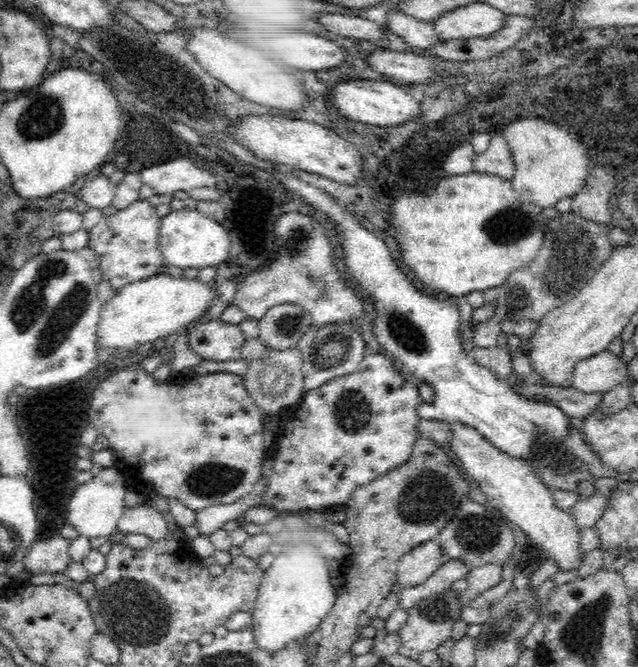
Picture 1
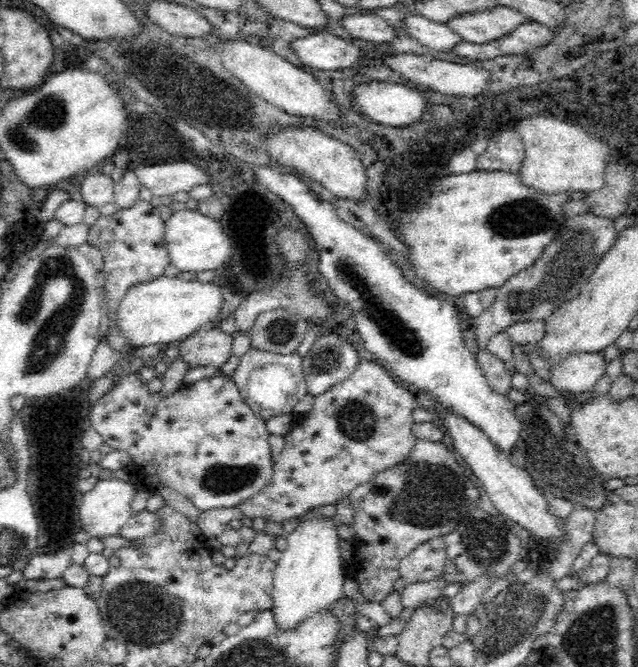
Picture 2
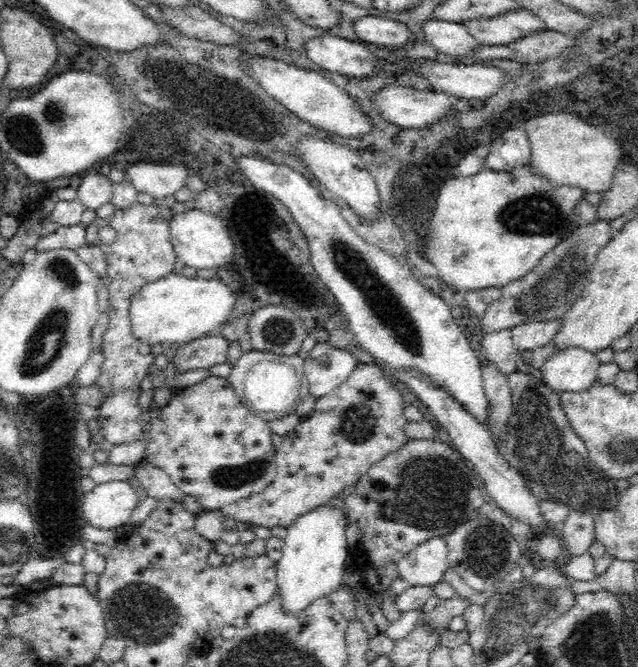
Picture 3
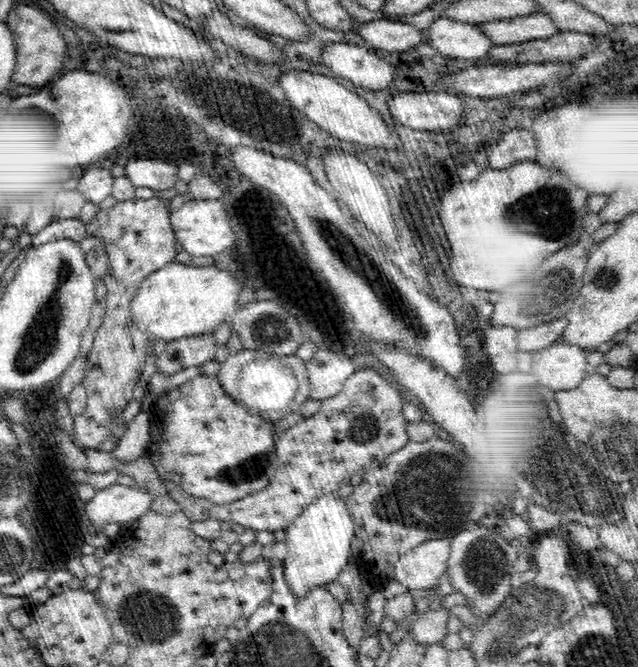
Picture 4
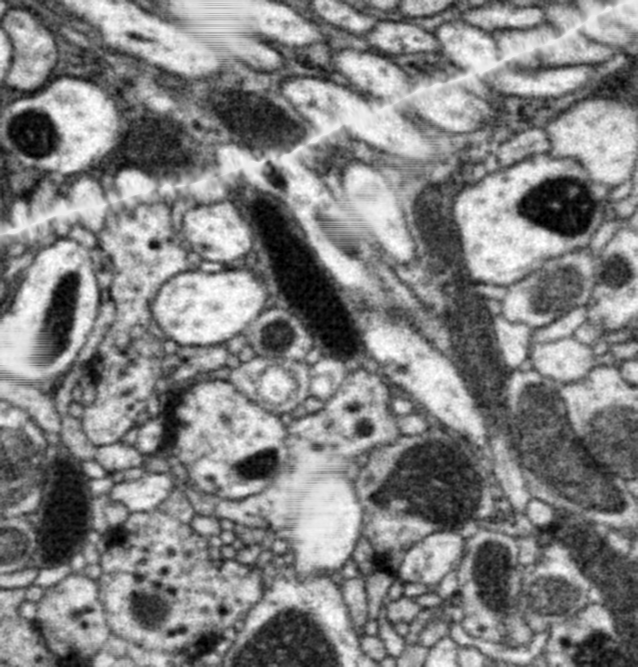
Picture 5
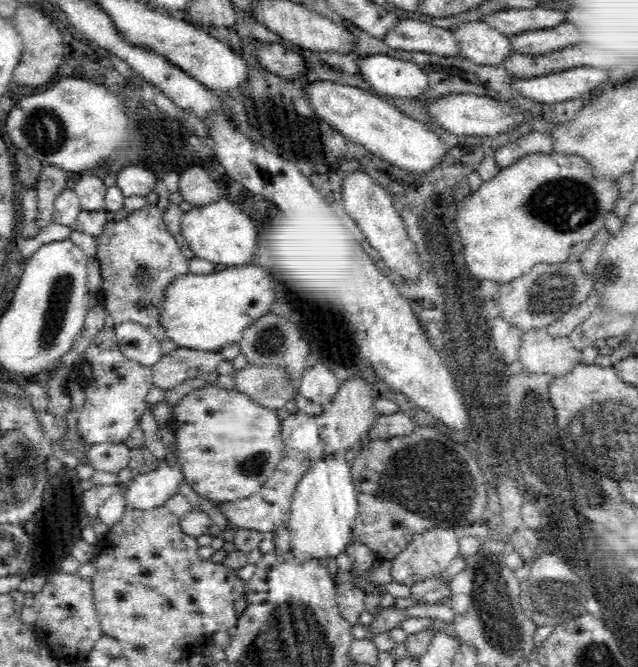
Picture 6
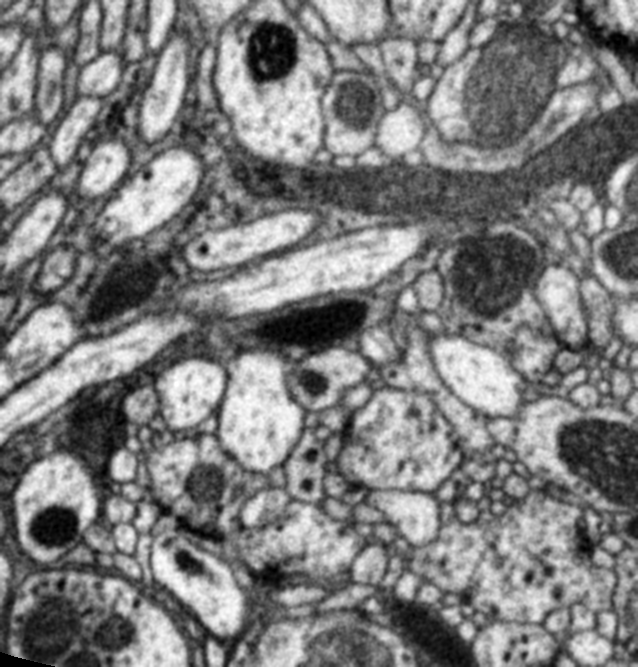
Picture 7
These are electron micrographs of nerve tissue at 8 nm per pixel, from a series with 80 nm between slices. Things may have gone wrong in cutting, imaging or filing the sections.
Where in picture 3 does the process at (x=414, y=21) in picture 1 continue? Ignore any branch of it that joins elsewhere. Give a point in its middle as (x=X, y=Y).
(x=452, y=40)

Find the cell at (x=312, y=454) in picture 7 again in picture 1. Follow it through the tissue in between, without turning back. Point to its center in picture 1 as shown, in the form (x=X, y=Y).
(x=215, y=341)

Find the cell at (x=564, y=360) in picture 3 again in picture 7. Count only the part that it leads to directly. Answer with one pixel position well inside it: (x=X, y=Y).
(x=402, y=130)

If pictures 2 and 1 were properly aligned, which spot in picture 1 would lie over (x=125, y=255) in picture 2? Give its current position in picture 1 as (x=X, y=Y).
(x=124, y=257)

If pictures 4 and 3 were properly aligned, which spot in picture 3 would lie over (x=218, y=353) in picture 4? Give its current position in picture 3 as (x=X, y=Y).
(x=227, y=358)

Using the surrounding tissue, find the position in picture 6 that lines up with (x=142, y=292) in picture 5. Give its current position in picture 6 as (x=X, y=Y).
(x=136, y=294)

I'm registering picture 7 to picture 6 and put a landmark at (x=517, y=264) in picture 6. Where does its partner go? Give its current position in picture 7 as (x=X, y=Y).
(x=314, y=126)

